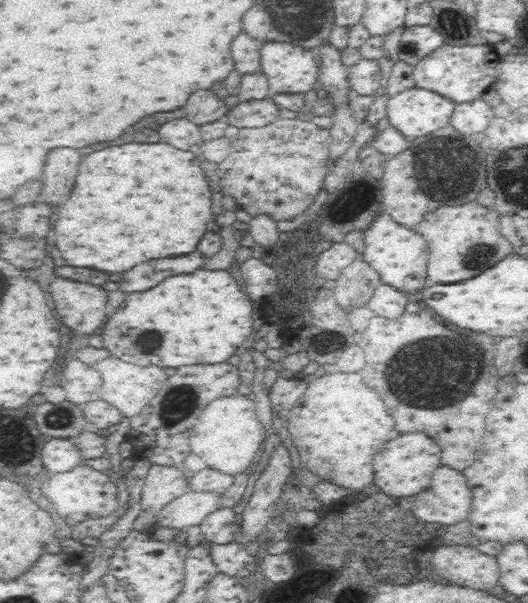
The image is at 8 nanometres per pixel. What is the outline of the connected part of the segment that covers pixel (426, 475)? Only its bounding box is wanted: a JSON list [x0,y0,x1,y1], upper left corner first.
[375,433,441,497]

